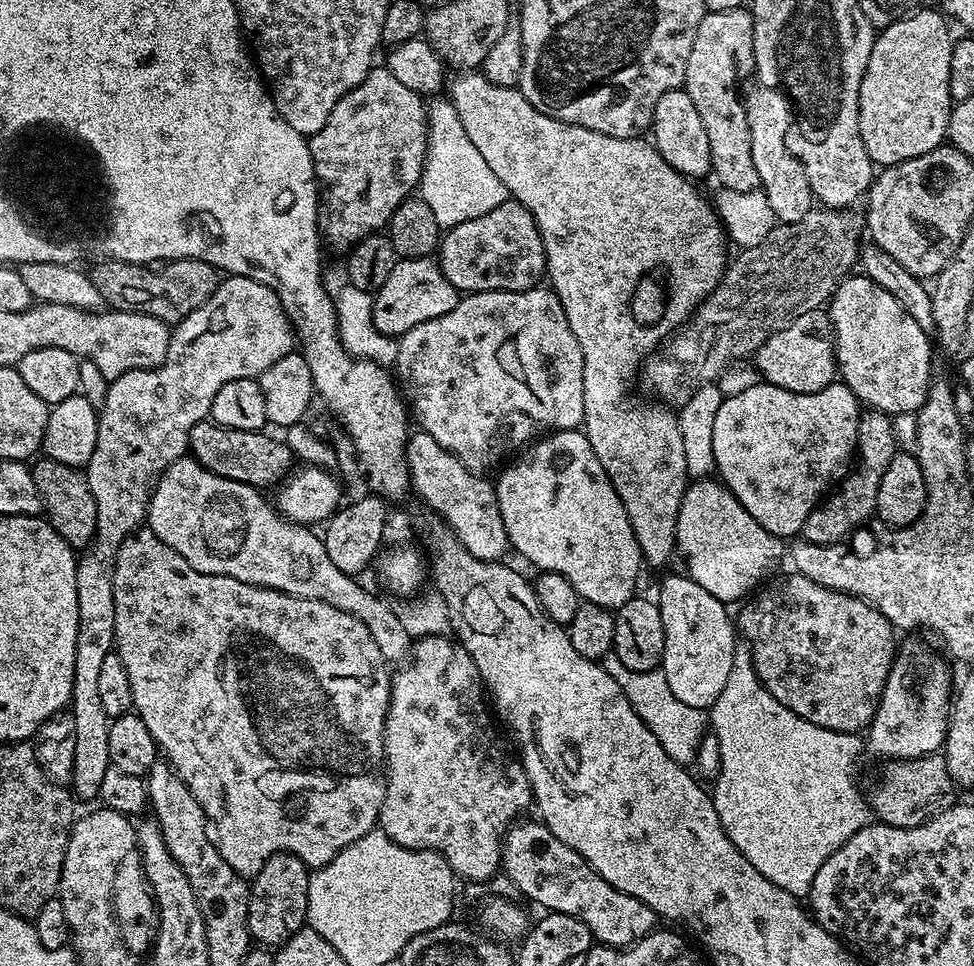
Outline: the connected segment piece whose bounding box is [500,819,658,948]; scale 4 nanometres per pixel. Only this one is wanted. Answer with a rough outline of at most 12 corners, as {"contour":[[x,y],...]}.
{"contour":[[543,822],[503,836],[503,875],[548,912],[627,948],[657,927]]}

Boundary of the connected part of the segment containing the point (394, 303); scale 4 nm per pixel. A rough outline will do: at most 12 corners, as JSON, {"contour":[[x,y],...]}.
{"contour":[[429,255],[397,259],[373,295],[374,326],[398,338],[450,313],[461,293]]}

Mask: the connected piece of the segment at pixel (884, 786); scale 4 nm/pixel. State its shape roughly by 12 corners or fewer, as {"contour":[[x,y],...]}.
{"contour":[[943,755],[894,760],[879,823],[913,828],[957,803]]}

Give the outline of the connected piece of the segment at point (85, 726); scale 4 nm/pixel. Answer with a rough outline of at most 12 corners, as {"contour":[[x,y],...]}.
{"contour":[[225,275],[156,368],[115,377],[76,561],[77,801],[100,795],[118,550],[214,394],[293,351],[278,294]]}

